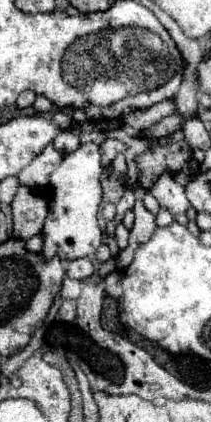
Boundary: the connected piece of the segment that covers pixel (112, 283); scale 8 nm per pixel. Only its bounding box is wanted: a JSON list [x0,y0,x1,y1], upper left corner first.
[104,271,122,299]

